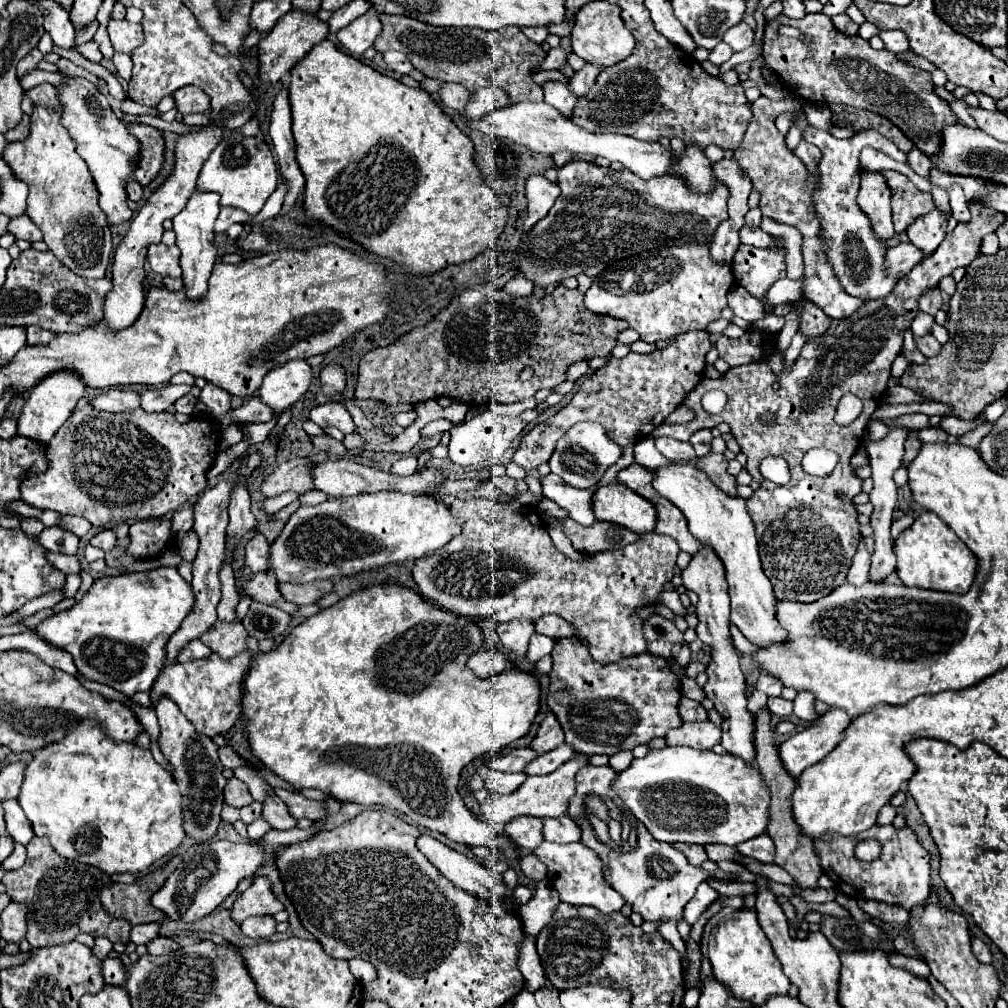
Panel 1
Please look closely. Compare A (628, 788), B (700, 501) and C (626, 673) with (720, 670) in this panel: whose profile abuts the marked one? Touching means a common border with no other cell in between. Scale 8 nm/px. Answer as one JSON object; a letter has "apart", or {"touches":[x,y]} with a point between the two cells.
{"A":{"touches":[739,757]},"B":{"touches":[725,576]},"C":"apart"}

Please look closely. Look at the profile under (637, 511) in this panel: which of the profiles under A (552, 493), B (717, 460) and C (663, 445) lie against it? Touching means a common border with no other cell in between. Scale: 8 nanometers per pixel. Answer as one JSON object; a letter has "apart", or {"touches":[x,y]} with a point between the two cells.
{"A":{"touches":[591,506]},"B":"apart","C":"apart"}

